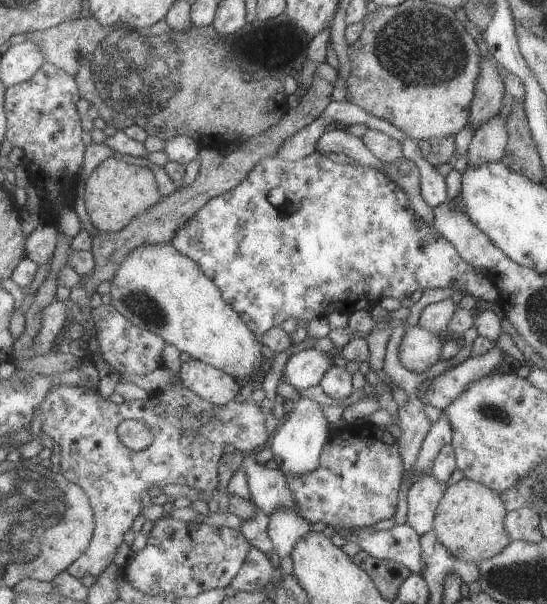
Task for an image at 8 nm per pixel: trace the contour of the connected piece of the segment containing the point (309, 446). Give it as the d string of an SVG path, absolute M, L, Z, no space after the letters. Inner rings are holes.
M300 397L294 401L292 409L285 414L285 419L275 431L271 446L273 459L278 462L278 467L285 475L300 475L315 470L318 467L319 453L330 432L321 405L311 399Z

